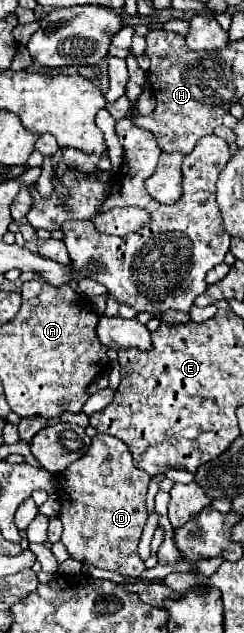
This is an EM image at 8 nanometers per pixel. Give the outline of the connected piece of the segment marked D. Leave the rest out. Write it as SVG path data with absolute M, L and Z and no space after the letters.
M97 433L89 451L57 475L63 497L59 519L63 523L63 545L81 563L139 577L145 571L137 555L137 543L147 521L145 495L149 475L133 465L131 453L117 437Z

